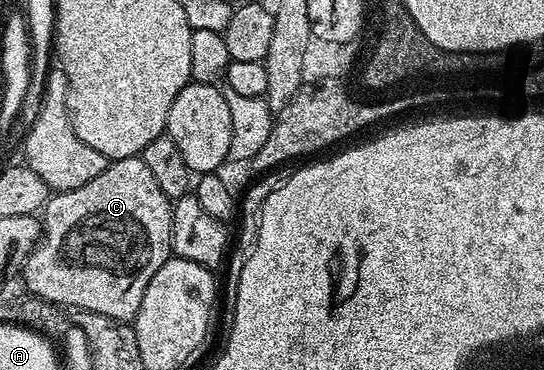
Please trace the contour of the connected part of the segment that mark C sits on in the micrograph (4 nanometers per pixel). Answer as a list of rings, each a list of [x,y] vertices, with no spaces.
[[[141,155],[109,161],[106,169],[100,174],[96,174],[96,178],[92,178],[92,182],[84,182],[84,186],[76,186],[76,190],[54,192],[46,201],[45,209],[40,216],[41,236],[38,244],[27,255],[20,267],[20,274],[26,279],[25,291],[29,295],[46,300],[53,306],[63,304],[66,308],[83,308],[86,314],[106,315],[110,320],[133,321],[134,316],[140,310],[140,298],[144,298],[144,290],[148,290],[148,282],[152,282],[152,274],[156,274],[156,270],[160,270],[160,266],[164,266],[164,262],[171,259],[170,231],[172,230],[173,213],[174,209],[170,197],[164,194],[164,190],[160,190],[155,176],[148,171],[148,166],[144,166]]]

